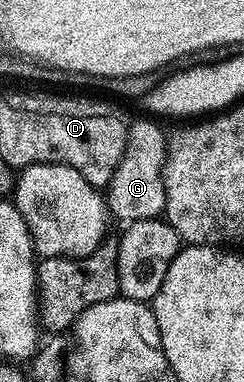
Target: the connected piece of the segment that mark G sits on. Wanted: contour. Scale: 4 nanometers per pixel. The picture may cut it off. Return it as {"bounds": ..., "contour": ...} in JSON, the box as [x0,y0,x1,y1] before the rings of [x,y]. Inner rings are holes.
{"bounds":[107,117,167,225],"contour":[[[143,117],[145,119],[137,119],[134,123],[130,122],[127,127],[127,141],[125,142],[125,148],[123,149],[123,157],[119,161],[119,165],[115,169],[115,173],[111,177],[107,188],[107,210],[114,220],[122,219],[122,224],[128,225],[135,221],[143,221],[144,219],[155,219],[158,218],[165,210],[165,149],[167,146],[167,135],[166,132],[161,132],[161,127],[152,118]]]}

